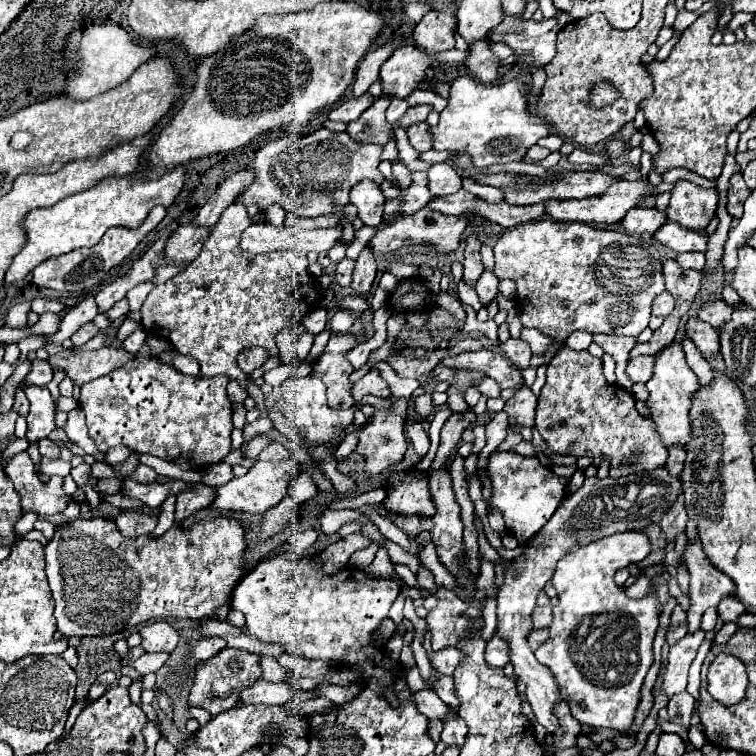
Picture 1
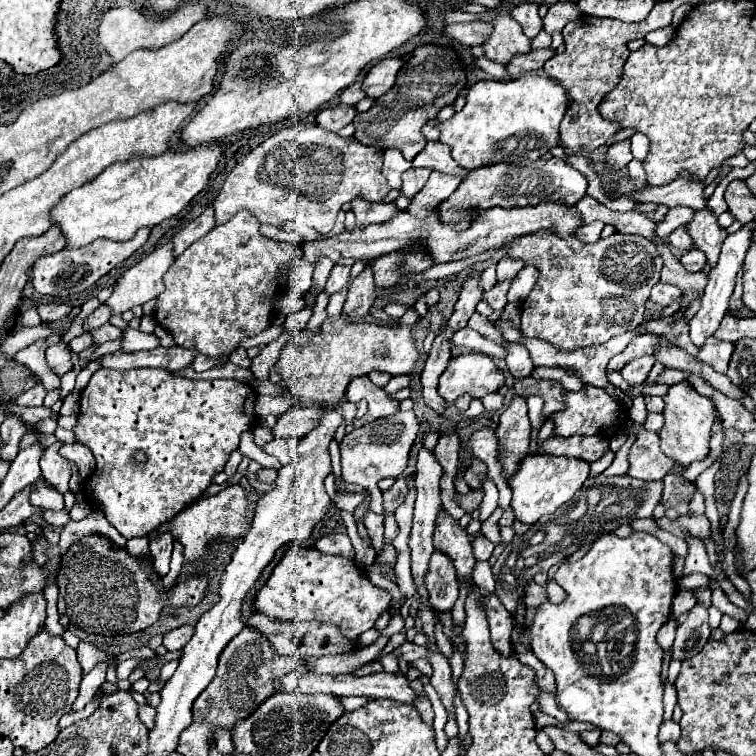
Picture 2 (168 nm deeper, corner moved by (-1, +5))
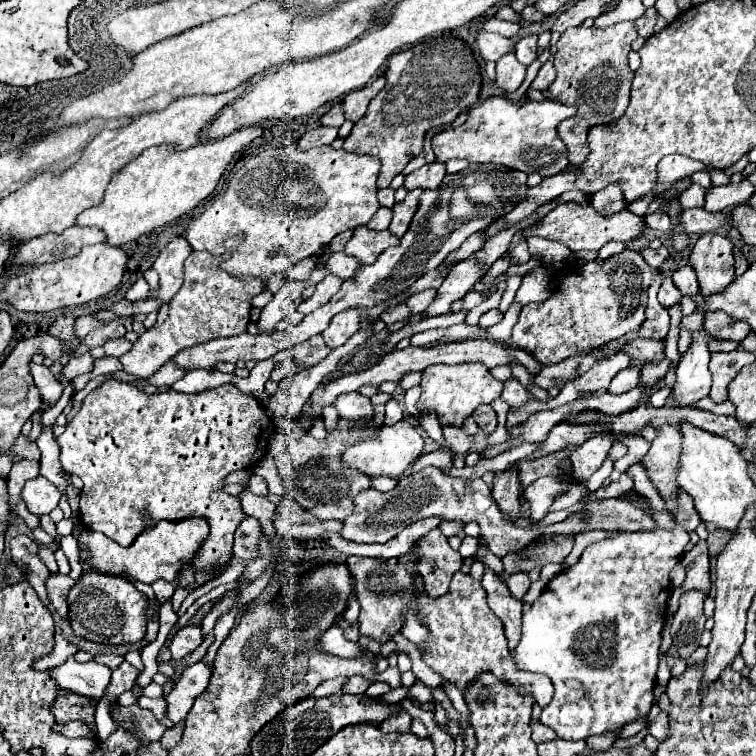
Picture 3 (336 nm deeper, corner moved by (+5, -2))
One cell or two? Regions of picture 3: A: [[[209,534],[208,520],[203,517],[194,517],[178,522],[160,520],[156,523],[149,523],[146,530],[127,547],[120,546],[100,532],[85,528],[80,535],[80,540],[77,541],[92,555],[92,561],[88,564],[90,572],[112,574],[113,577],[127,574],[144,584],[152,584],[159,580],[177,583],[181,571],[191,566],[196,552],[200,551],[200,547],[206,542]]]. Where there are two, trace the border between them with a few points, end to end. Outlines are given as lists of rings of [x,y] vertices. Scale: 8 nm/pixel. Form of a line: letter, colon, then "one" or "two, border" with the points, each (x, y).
A: one

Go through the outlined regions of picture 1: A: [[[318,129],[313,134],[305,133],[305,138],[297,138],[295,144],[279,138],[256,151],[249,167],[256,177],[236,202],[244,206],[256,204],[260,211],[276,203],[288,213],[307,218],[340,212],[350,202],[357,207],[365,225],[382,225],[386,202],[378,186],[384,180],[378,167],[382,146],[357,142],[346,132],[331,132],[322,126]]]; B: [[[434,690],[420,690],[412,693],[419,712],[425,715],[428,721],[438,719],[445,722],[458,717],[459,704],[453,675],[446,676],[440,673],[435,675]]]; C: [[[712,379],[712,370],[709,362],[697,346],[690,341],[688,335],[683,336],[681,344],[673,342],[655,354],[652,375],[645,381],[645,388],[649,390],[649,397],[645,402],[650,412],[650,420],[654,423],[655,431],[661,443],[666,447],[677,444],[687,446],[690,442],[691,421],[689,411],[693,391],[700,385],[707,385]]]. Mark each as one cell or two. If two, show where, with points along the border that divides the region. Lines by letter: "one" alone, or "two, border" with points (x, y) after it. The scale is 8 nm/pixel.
A: two, border (378, 184), (372, 179), (361, 179), (349, 191), (348, 197), (350, 201)
B: two, border (434, 690), (445, 701), (457, 711)
C: two, border (680, 345), (686, 363), (696, 375), (700, 384)

